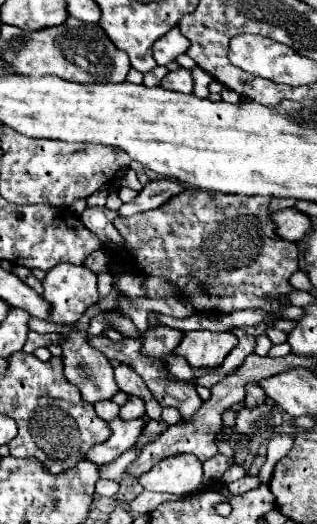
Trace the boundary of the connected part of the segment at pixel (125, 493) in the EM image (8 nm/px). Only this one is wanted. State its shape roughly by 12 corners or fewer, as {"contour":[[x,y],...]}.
{"contour":[[124,473],[116,499],[132,501],[142,493],[138,477]]}

